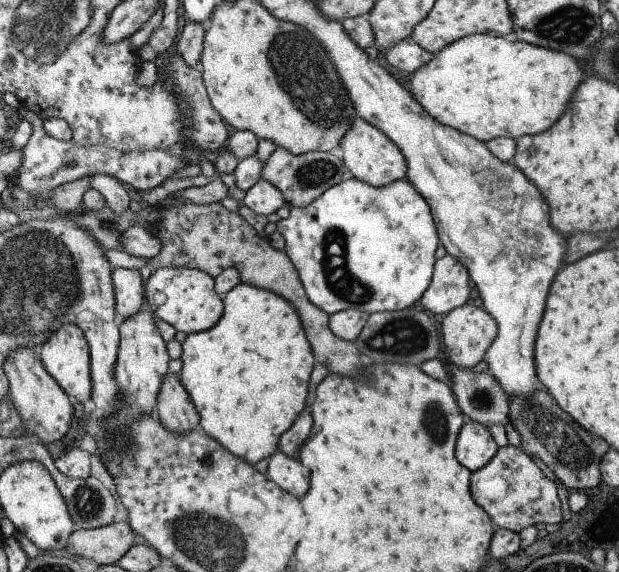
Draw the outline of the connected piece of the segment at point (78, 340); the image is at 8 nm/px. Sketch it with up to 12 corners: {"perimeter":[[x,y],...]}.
{"perimeter":[[68,322],[39,347],[68,395],[92,399],[89,342]]}

